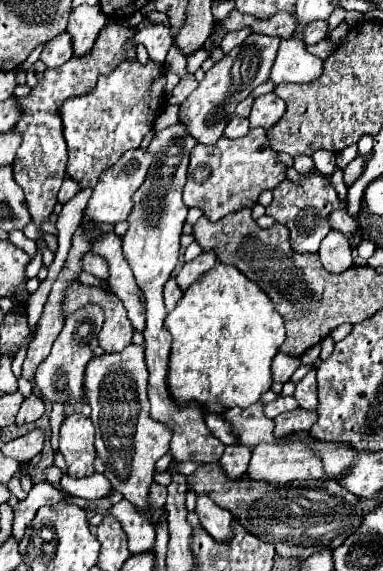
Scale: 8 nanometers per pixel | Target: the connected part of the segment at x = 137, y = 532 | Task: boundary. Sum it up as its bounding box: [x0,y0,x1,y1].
[83,500,155,554]

